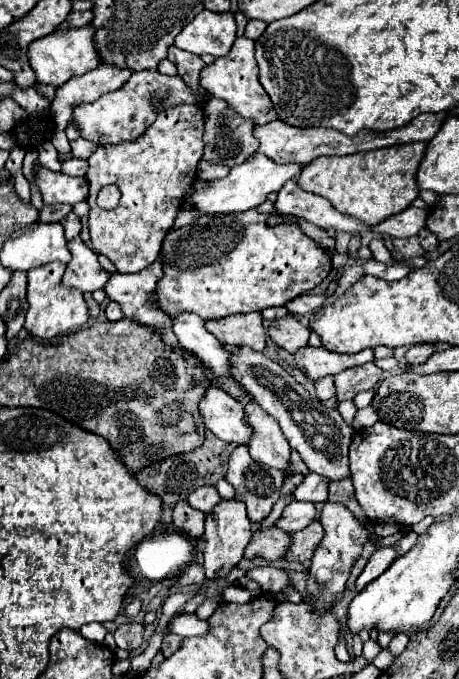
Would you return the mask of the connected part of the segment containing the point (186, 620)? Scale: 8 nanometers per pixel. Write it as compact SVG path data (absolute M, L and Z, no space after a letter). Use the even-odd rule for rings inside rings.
M182 614L170 620L170 628L174 634L188 638L188 636L204 636L210 626L206 620L200 620L196 614Z

